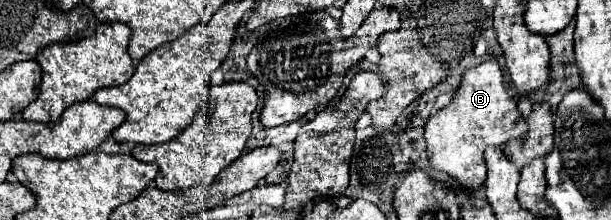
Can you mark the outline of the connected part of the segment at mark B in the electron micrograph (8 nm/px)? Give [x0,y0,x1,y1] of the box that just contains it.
[424,59,528,191]

